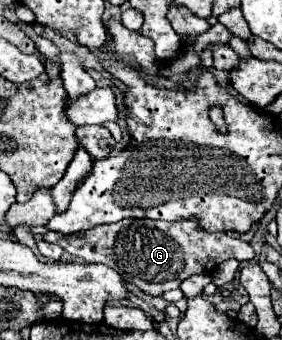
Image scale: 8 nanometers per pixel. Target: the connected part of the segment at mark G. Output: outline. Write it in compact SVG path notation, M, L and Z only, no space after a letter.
M122 220L118 224L96 226L78 234L46 232L42 240L60 244L72 256L80 256L86 262L100 262L124 276L126 284L136 286L144 294L162 296L166 290L178 288L186 278L194 274L212 274L224 260L236 258L238 262L252 262L256 258L252 246L226 232L204 232L196 220L160 222L160 220Z

